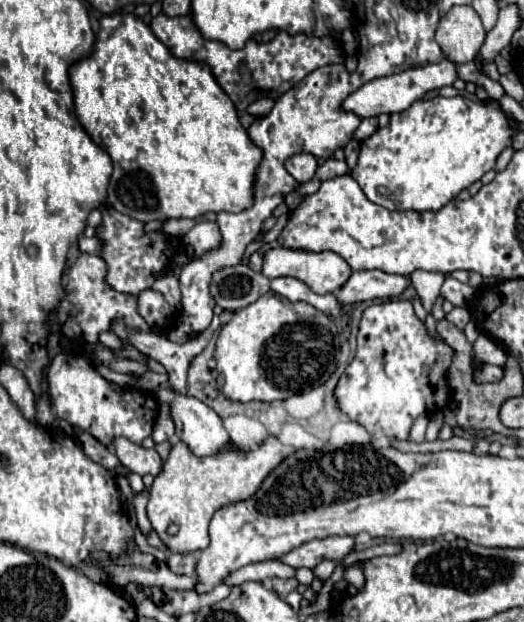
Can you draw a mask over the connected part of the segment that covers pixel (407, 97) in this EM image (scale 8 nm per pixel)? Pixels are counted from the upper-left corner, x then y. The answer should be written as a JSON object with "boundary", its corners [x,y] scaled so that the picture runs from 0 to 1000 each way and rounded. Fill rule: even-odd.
{"boundary":[[[842,98],[842,101],[823,101],[823,105],[811,105],[811,108],[788,108],[788,111],[777,111],[769,117],[754,117],[754,121],[739,121],[739,124],[723,124],[723,127],[712,127],[697,137],[689,137],[681,146],[674,146],[655,166],[651,166],[651,175],[662,178],[662,182],[677,182],[685,185],[689,191],[700,191],[700,188],[719,188],[727,182],[758,182],[758,178],[773,178],[781,175],[796,159],[803,159],[815,146],[823,143],[838,143],[845,137],[865,137],[872,127],[872,114],[868,114],[868,101],[861,98]]]}

